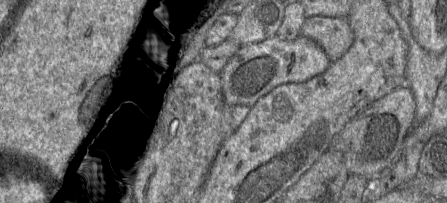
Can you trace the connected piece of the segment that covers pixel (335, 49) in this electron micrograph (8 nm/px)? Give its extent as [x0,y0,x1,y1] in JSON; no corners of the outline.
[301,17,354,62]

